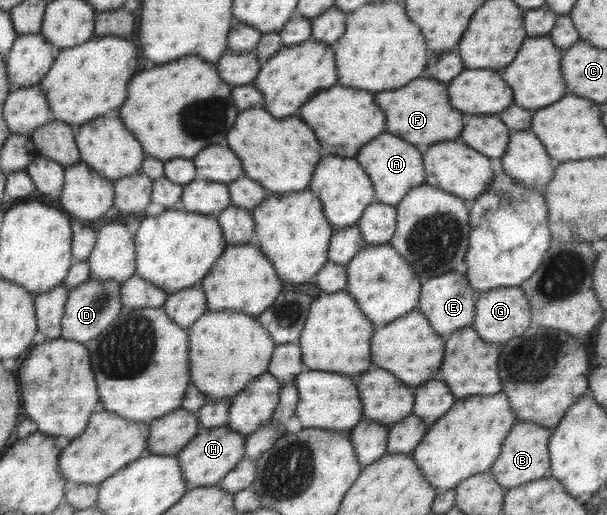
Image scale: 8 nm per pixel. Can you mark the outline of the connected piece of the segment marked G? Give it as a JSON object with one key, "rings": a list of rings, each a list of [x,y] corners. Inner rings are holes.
{"rings":[[[498,288],[479,294],[475,304],[475,315],[472,328],[482,340],[490,344],[502,345],[507,340],[522,335],[532,324],[532,313],[529,301],[522,288]]]}

